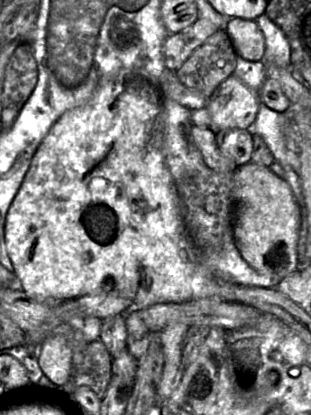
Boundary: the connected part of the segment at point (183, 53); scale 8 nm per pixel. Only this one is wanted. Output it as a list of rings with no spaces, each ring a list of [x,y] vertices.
[[[200,18],[185,30],[169,34],[163,45],[165,65],[177,70],[188,57],[201,46],[218,28],[209,20]]]

